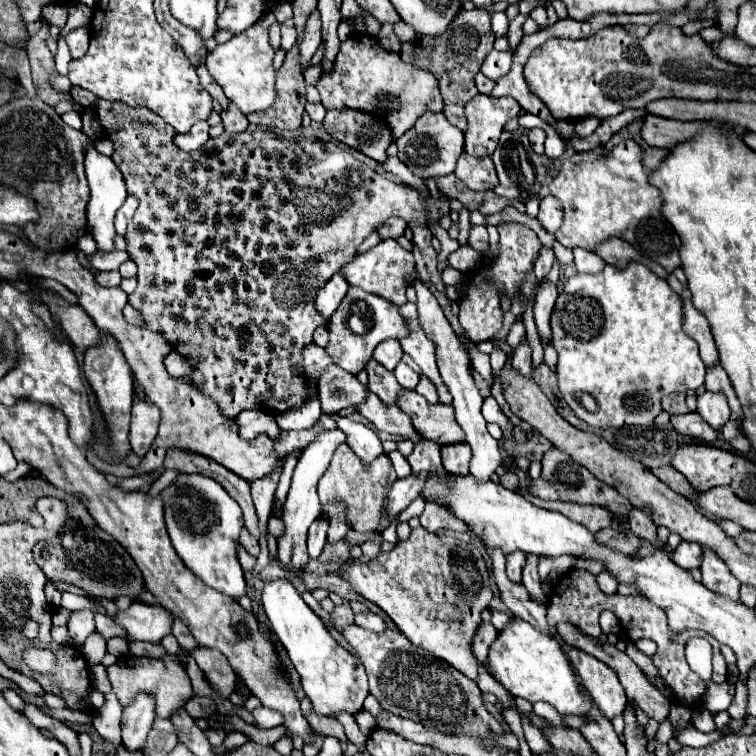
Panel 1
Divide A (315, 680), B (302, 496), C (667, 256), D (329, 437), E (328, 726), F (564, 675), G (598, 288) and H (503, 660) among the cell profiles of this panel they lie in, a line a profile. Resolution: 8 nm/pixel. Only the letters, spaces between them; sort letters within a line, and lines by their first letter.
A
B D
C
E
F H
G

